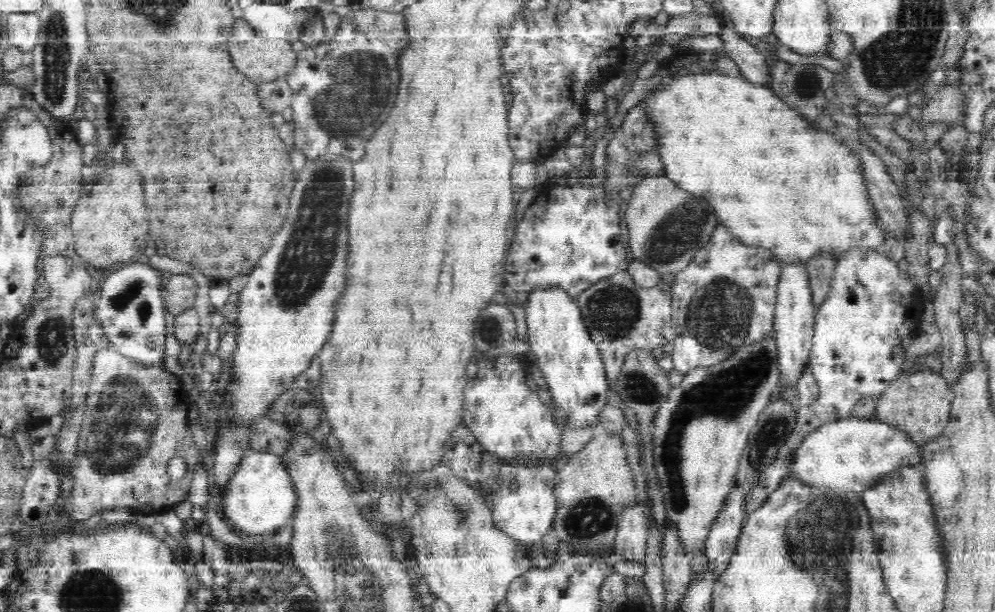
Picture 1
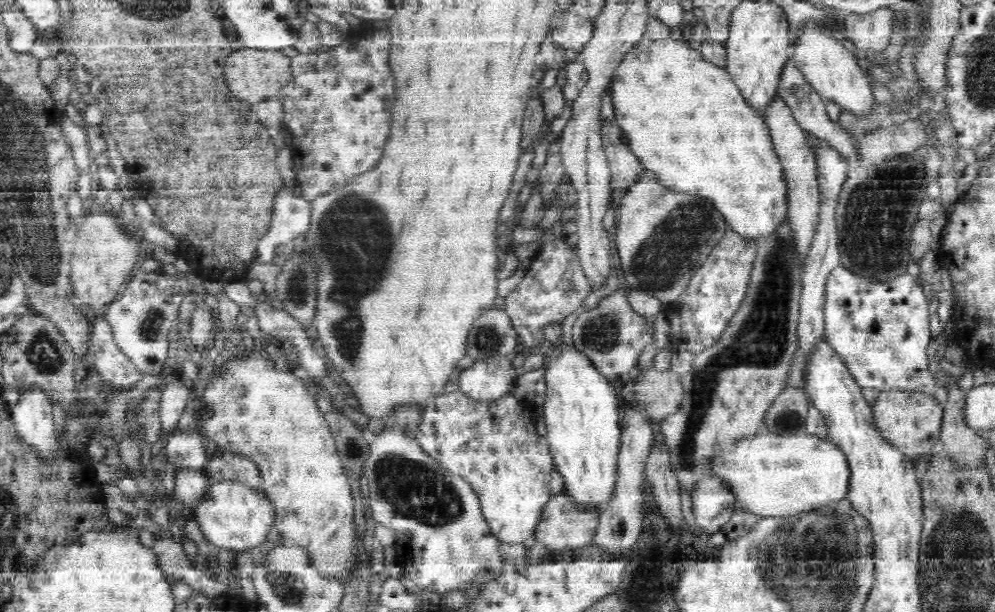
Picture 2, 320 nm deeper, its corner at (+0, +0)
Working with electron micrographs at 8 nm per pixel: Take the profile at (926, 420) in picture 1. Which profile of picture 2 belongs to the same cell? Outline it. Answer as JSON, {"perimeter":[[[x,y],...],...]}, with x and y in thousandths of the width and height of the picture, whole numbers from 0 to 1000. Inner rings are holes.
{"perimeter":[[[924,637],[888,639],[876,660],[878,690],[882,703],[901,732],[922,750],[945,734],[949,665],[937,641]]]}

